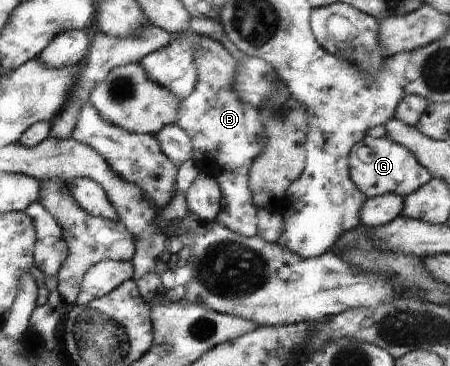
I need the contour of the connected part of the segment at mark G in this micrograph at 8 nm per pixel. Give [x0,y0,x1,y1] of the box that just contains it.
[350,136,432,198]

